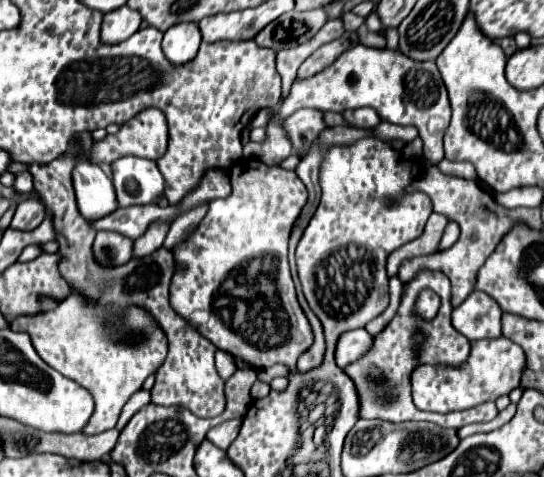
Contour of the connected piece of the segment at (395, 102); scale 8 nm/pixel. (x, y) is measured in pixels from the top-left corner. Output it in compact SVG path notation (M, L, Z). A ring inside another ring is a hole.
M355 44L345 50L331 66L317 72L311 78L295 78L289 94L281 102L277 116L265 128L263 142L247 142L243 146L245 158L259 158L264 164L271 166L281 164L293 152L291 140L285 130L281 130L281 122L289 118L299 108L317 108L317 110L355 110L361 106L371 106L379 112L385 122L393 124L415 124L419 136L423 140L423 156L431 164L439 164L443 160L443 134L451 120L451 106L447 98L445 84L435 62L415 62L401 54L399 50L389 48L369 48L363 44Z

